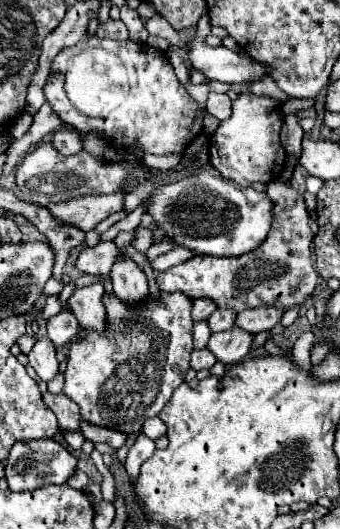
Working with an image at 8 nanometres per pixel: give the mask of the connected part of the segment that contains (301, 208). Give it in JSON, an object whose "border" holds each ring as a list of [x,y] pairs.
{"border":[[[269,182],[267,196],[273,202],[273,226],[259,248],[237,258],[193,256],[183,264],[159,272],[155,280],[159,290],[169,294],[183,292],[191,300],[209,298],[217,308],[227,308],[233,298],[239,298],[239,310],[275,306],[285,312],[293,306],[303,306],[313,294],[319,278],[311,256],[313,232],[309,228],[307,206],[303,196],[289,182]]]}

